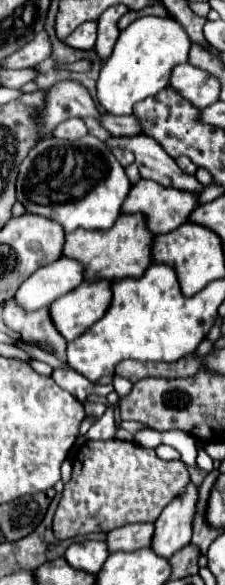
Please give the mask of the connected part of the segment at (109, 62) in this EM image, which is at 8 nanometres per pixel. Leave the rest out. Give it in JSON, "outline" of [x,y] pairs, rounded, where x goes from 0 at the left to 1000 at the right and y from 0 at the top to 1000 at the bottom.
{"outline":[[[609,31],[556,51],[538,51],[502,92],[458,106],[449,130],[431,137],[440,178],[493,195],[582,195],[600,174],[689,164],[751,144],[751,123],[787,109],[831,106],[840,85],[849,65],[778,31]]]}

